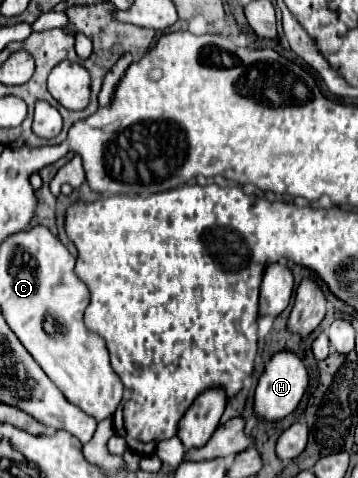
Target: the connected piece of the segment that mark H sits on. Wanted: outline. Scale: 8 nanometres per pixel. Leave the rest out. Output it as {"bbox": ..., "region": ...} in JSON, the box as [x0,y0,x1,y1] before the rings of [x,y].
{"bbox":[254,352,308,422],"region":[[[280,352],[280,354],[272,356],[272,360],[266,364],[266,368],[258,380],[256,392],[254,392],[254,414],[266,422],[282,420],[284,416],[288,416],[290,412],[296,410],[298,402],[302,400],[302,396],[306,392],[306,386],[308,386],[308,372],[296,354]]]}

